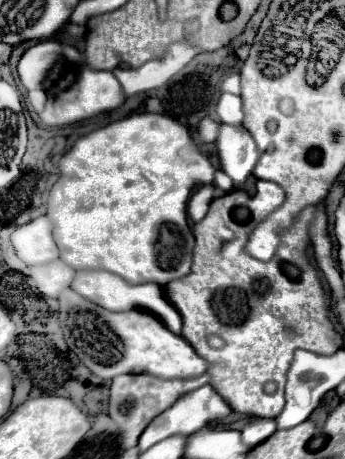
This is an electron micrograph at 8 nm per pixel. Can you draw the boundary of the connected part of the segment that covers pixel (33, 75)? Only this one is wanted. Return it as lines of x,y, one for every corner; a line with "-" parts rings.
41,41
29,47
19,61
19,79
27,89
43,89
51,67
63,61
63,47
57,41

